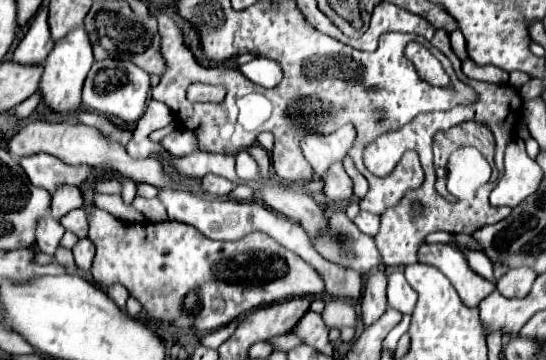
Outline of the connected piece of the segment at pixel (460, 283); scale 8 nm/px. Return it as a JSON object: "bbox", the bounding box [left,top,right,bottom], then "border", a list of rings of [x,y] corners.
{"bbox":[419,245,495,307],"border":[[[425,245],[421,247],[419,261],[437,267],[451,281],[451,285],[457,289],[461,301],[467,307],[477,307],[487,295],[495,291],[495,283],[489,283],[479,275],[473,275],[465,259],[461,259],[461,253],[451,245]]]}

